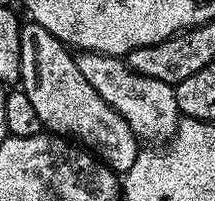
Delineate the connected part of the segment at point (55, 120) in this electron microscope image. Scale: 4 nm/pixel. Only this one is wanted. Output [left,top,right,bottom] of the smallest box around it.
[19,20,141,176]

